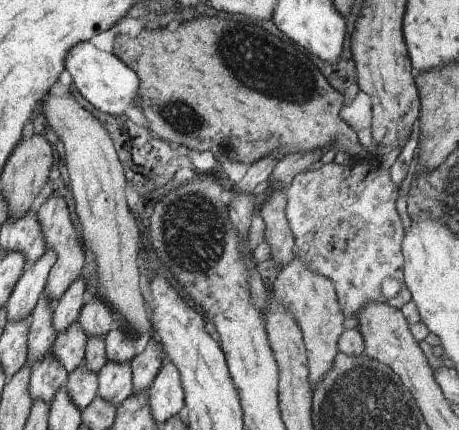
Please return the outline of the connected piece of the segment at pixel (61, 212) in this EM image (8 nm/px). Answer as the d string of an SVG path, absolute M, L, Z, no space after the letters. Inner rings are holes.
M48 196L37 211L38 217L43 224L43 230L47 236L47 244L50 250L56 252L56 262L50 269L47 283L43 292L43 296L46 296L53 308L58 303L58 300L62 298L62 294L70 289L70 284L80 276L82 268L84 268L84 250L78 242L78 236L76 236L76 230L72 226L72 220L68 216L68 206L62 198L54 198Z

